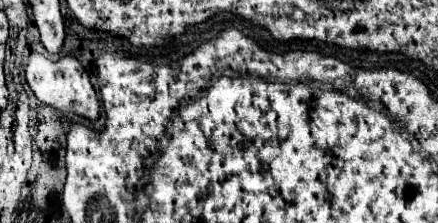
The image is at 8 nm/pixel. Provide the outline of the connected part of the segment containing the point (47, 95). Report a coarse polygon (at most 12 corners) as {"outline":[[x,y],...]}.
{"outline":[[32,53],[26,81],[52,109],[100,117],[86,69]]}

